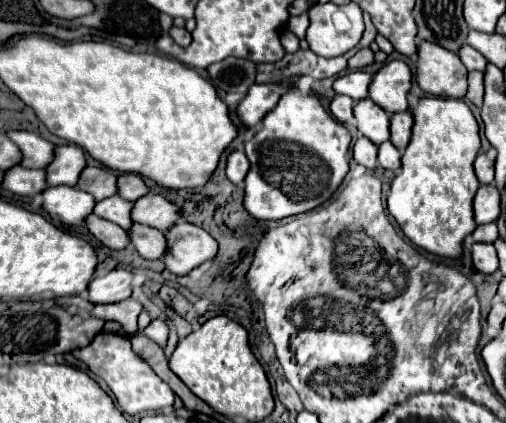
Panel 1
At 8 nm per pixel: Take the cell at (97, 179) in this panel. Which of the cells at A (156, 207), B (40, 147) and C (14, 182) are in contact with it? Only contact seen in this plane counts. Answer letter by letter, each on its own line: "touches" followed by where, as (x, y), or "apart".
A: apart
B: apart
C: apart

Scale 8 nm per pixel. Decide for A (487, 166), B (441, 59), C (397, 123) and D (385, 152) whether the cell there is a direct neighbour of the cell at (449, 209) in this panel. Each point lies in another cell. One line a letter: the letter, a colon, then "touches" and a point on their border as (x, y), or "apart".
A: touches (474, 168)
B: touches (445, 97)
C: touches (411, 131)
D: touches (401, 164)

